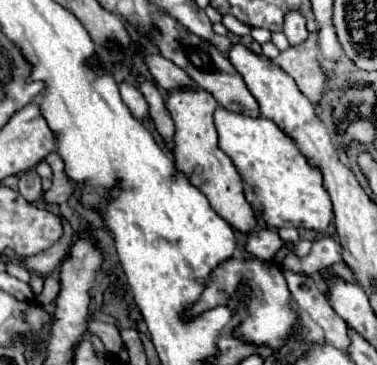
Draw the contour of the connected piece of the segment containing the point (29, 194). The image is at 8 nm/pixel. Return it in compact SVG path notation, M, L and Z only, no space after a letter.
M34 169L26 171L24 175L20 175L20 181L18 181L18 191L20 195L28 201L28 203L34 203L40 199L42 195L42 185L40 185L40 177Z

